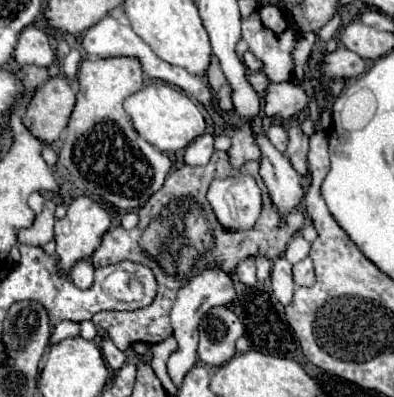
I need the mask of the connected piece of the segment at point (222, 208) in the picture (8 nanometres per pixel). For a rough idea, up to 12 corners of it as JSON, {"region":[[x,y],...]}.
{"region":[[254,177],[214,179],[212,211],[228,231],[248,231],[262,211]]}

